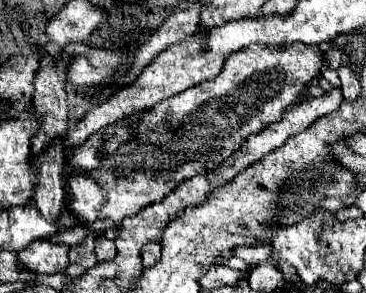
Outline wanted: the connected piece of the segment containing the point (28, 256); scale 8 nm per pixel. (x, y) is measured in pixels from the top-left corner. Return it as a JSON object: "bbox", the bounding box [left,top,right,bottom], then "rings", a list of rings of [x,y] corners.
{"bbox":[18,240,68,274],"rings":[[[38,240],[32,242],[26,250],[18,252],[18,268],[20,270],[30,270],[34,274],[60,274],[66,270],[68,266],[68,246],[58,246],[58,244],[50,244],[46,240]]]}

